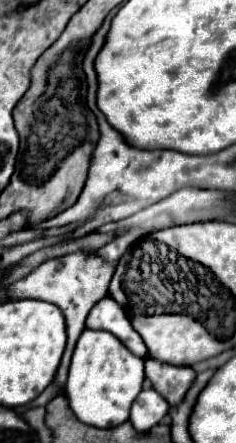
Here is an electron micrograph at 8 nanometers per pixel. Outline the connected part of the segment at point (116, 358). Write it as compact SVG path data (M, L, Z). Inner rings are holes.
M85 329L75 345L65 395L75 417L91 427L117 427L129 419L129 409L141 391L145 379L143 359L133 355L115 335L107 331Z

